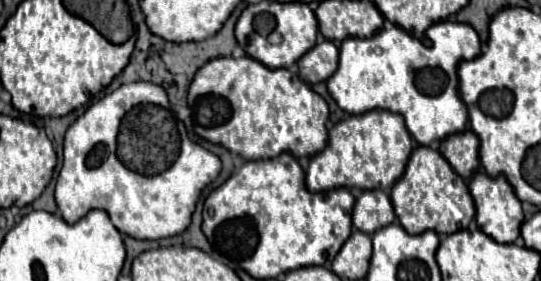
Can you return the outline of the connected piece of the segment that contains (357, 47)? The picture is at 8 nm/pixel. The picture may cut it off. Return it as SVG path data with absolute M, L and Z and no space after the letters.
M436 22L424 32L424 40L410 36L398 26L382 28L370 38L346 38L340 46L338 70L326 82L330 96L348 114L364 114L374 108L402 114L410 136L422 146L430 146L450 134L462 132L468 124L468 110L458 94L456 68L462 60L474 60L480 54L480 38L468 24Z

